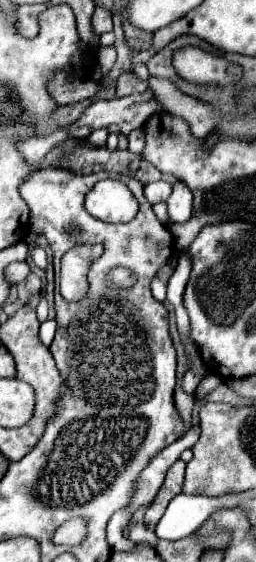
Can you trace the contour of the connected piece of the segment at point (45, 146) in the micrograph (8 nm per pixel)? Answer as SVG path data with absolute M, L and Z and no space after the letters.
M58 129L58 131L54 131L54 135L32 137L30 141L24 141L20 145L20 151L22 151L24 159L28 161L28 165L32 169L40 169L42 167L42 157L52 149L54 141L64 141L64 139L68 139L68 133L64 129Z

